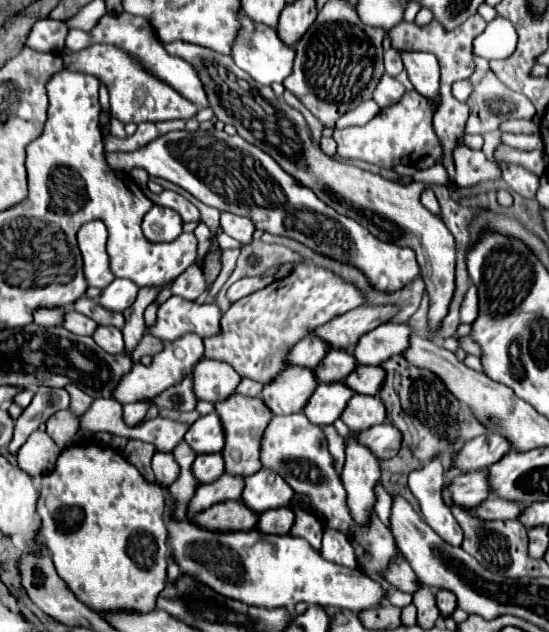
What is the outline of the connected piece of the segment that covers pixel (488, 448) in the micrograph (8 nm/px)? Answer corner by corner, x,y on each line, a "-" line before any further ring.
498,433
480,435
464,445
464,449
454,457
452,467
460,471
470,469
488,469
496,461
500,461
512,449
510,441

